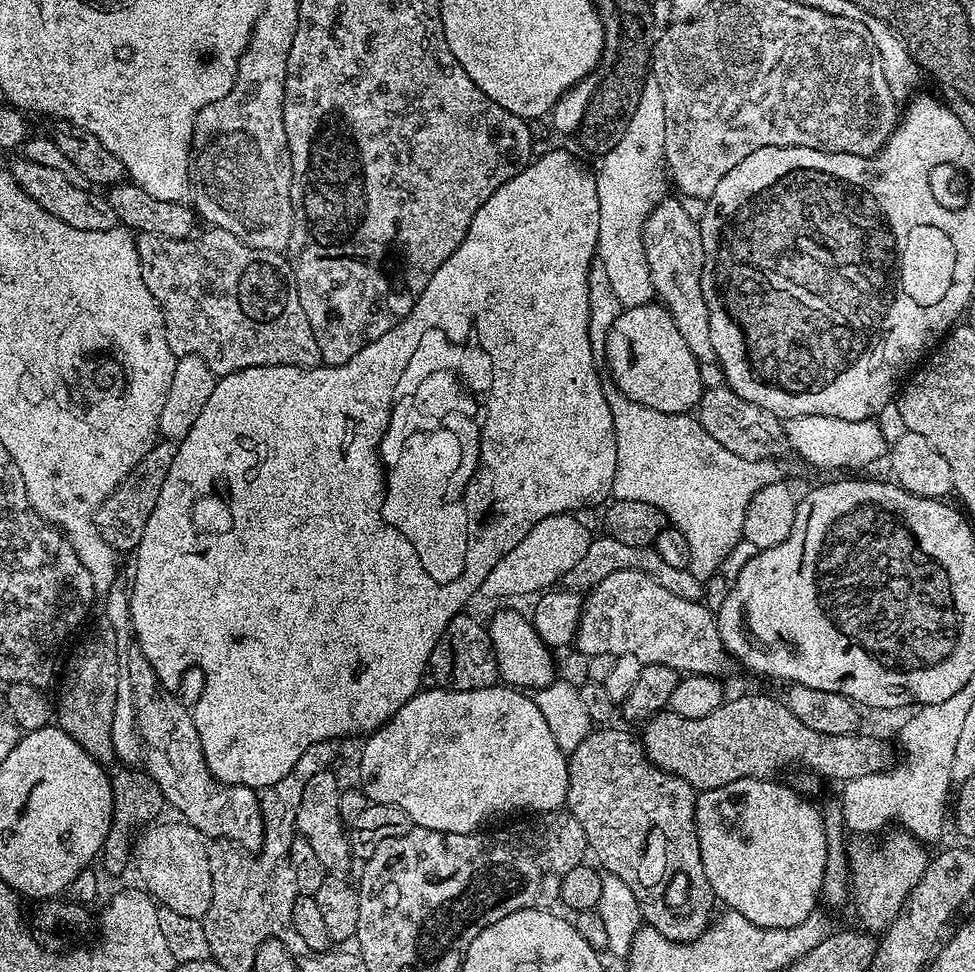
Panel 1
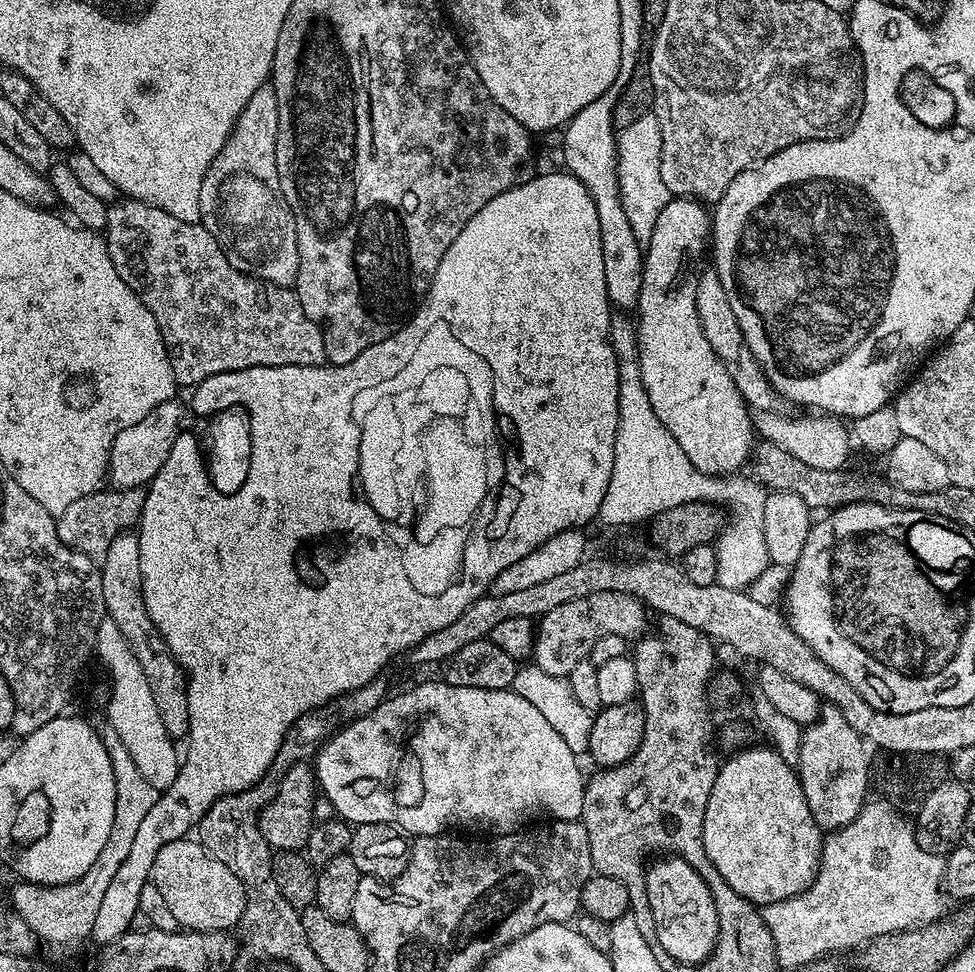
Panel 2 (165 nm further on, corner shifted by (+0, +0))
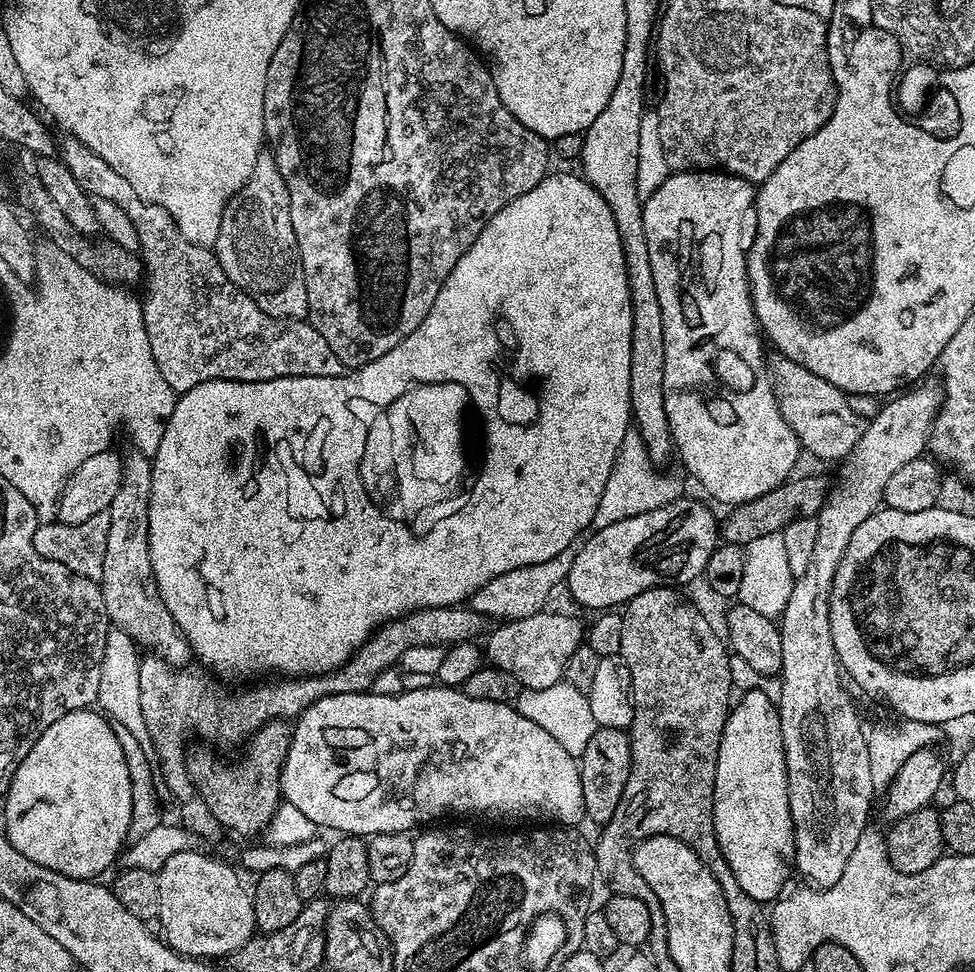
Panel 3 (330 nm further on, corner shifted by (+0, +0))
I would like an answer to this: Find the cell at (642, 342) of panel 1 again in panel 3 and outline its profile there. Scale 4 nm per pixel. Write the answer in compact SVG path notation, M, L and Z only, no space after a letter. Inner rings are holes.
M693 170L690 172L672 172L666 178L666 182L662 182L662 186L658 186L658 190L654 190L654 194L650 194L650 198L643 201L644 206L644 225L646 226L646 246L650 246L650 270L654 270L654 286L658 289L658 303L662 306L662 334L666 334L666 371L662 381L662 394L666 398L666 418L670 422L670 434L672 435L672 443L674 445L675 455L680 456L680 460L684 463L684 468L717 500L720 504L728 504L727 506L735 506L737 504L745 504L754 498L762 498L762 494L770 494L770 490L777 488L779 484L784 483L797 471L796 463L802 457L802 449L800 447L800 439L796 437L794 430L790 428L786 422L786 418L782 418L782 414L776 406L776 390L772 387L772 378L768 370L768 361L766 359L766 351L764 352L764 344L766 348L766 340L760 330L760 322L756 317L756 311L752 305L752 291L748 285L748 253L746 251L746 236L740 233L740 223L744 220L744 215L751 213L754 208L757 189L751 180L744 180L740 176L731 175L723 170Z

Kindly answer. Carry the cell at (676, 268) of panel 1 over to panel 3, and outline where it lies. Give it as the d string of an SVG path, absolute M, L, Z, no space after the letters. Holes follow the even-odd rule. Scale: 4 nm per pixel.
M773 351L767 361L772 387L776 390L777 409L800 439L801 449L820 460L840 462L848 457L854 446L858 446L866 425L852 409L853 401L838 390L838 386L826 382L826 378L818 378L818 374L806 370L806 366L786 358L781 352Z

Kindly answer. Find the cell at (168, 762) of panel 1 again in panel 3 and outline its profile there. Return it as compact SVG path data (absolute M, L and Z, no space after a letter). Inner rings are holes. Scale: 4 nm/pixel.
M132 450L129 456L123 457L123 461L122 486L118 486L118 494L114 494L114 502L107 511L110 514L110 534L106 534L106 562L102 562L102 574L98 581L102 598L106 602L106 614L111 627L122 629L141 649L162 658L172 669L179 670L193 659L193 655L188 639L182 634L178 622L174 622L170 610L166 610L166 602L162 602L154 578L154 570L150 566L148 527L150 526L152 461L139 450Z

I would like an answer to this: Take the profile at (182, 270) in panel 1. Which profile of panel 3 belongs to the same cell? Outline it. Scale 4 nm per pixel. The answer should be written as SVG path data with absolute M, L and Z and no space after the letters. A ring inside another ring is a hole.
M65 135L63 139L58 144L58 156L64 161L70 174L74 174L78 186L82 186L89 197L106 198L106 202L115 202L127 214L130 222L134 222L134 230L138 230L146 334L150 338L150 350L154 350L154 362L158 362L158 370L162 370L162 378L166 378L166 382L177 394L194 390L194 386L211 380L258 382L287 376L334 378L345 372L338 354L330 350L326 338L322 338L322 334L318 334L318 330L314 330L307 319L283 320L266 314L242 289L230 282L212 248L203 248L182 238L174 218L170 218L170 214L166 214L166 210L162 210L160 206L138 198L138 194L134 194L134 186L130 186L130 182L126 182L126 178L122 178L118 170L111 168L106 158L98 158L98 154L94 154L94 150L87 148L78 138Z

